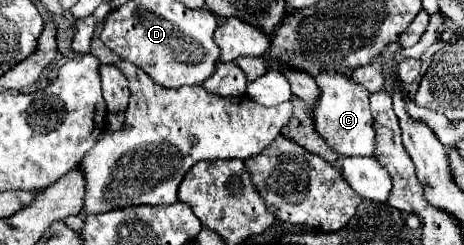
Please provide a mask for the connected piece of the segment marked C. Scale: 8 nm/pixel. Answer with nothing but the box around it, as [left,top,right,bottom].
[312,74,376,156]

